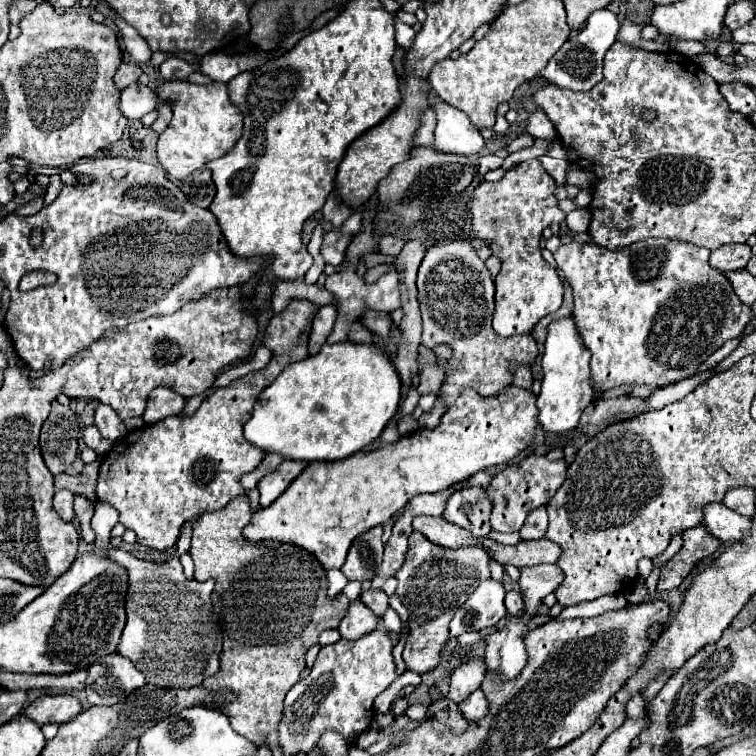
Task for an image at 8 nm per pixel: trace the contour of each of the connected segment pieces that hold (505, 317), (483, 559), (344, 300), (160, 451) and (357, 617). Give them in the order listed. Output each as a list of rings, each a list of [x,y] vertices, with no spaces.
[[[537,160],[523,162],[505,172],[499,182],[481,182],[471,200],[473,238],[487,240],[493,254],[501,258],[501,272],[495,278],[493,330],[499,336],[531,334],[535,324],[555,312],[563,302],[563,284],[543,256],[541,232],[549,222],[563,222],[565,214],[557,208],[555,180]]]
[[[413,532],[409,538],[407,562],[395,574],[397,578],[397,594],[403,606],[409,610],[409,626],[411,634],[407,638],[403,650],[405,668],[417,674],[425,674],[433,670],[439,662],[439,652],[449,638],[449,622],[455,610],[467,600],[471,590],[483,580],[489,578],[489,556],[479,548],[459,548],[459,550],[443,550],[423,538],[423,534]]]
[[[345,260],[341,264],[341,270],[327,276],[327,282],[325,282],[325,288],[333,294],[335,298],[335,308],[337,308],[337,320],[335,320],[335,326],[333,326],[333,332],[331,336],[327,338],[327,344],[335,344],[335,342],[345,342],[347,340],[347,334],[349,334],[349,328],[353,322],[357,322],[363,312],[369,308],[369,310],[379,310],[379,312],[393,312],[401,306],[401,300],[399,300],[399,278],[396,270],[390,270],[384,274],[375,282],[375,284],[367,284],[357,272],[355,272],[355,266]]]
[[[291,302],[281,314],[267,324],[263,344],[273,350],[267,368],[251,372],[243,378],[209,394],[195,414],[167,416],[155,424],[127,432],[103,456],[97,478],[97,500],[111,504],[119,512],[119,522],[137,534],[137,544],[169,550],[185,522],[203,512],[223,508],[245,490],[239,478],[257,468],[263,450],[247,446],[243,426],[253,412],[257,394],[267,388],[289,364],[307,358],[307,342],[301,342],[301,330],[311,314],[311,302]]]
[[[357,598],[357,600],[353,600],[353,602],[349,604],[349,610],[347,610],[347,614],[345,614],[345,618],[343,618],[343,622],[339,624],[337,630],[341,632],[343,638],[355,640],[355,638],[359,638],[359,636],[363,636],[363,634],[375,630],[377,622],[379,622],[379,618],[375,616],[375,612],[373,612],[371,608],[367,608],[367,606]]]

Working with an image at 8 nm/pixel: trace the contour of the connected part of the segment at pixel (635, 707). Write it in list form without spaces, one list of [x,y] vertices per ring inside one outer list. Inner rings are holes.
[[[633,694],[631,700],[627,702],[627,716],[641,718],[643,714],[645,714],[645,702],[643,702],[641,694]]]

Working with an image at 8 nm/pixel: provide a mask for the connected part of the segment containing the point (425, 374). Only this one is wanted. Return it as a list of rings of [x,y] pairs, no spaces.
[[[425,364],[421,370],[419,370],[419,394],[427,394],[427,392],[433,392],[437,394],[439,392],[439,386],[443,384],[443,374],[445,370],[439,366],[439,364]]]

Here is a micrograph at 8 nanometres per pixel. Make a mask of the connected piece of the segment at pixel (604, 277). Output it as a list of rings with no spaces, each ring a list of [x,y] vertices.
[[[647,238],[615,252],[597,244],[569,242],[559,246],[553,256],[573,288],[573,320],[591,350],[591,384],[595,388],[609,390],[631,382],[665,386],[683,380],[723,342],[737,338],[745,330],[751,310],[745,306],[745,320],[739,320],[743,302],[739,302],[725,274],[709,266],[709,254],[707,248],[667,238]]]

